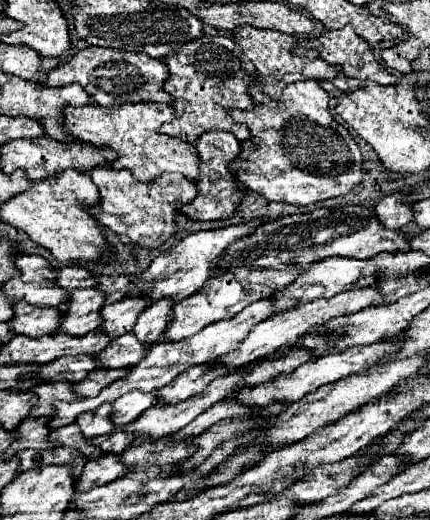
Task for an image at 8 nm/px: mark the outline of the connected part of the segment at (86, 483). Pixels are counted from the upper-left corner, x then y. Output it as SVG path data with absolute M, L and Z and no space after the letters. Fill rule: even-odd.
M105 454L103 458L97 460L89 460L83 468L81 478L77 480L77 490L79 492L87 492L91 488L109 484L121 476L125 476L129 472L129 466L125 466L117 454Z

